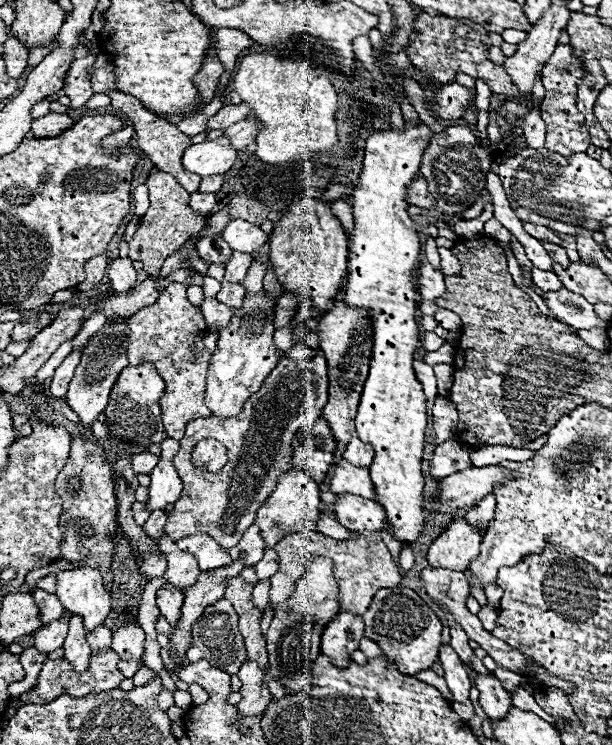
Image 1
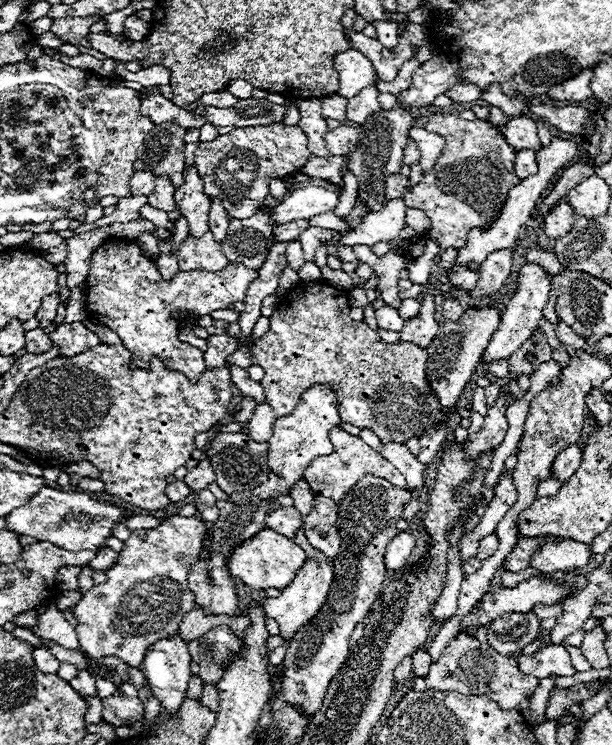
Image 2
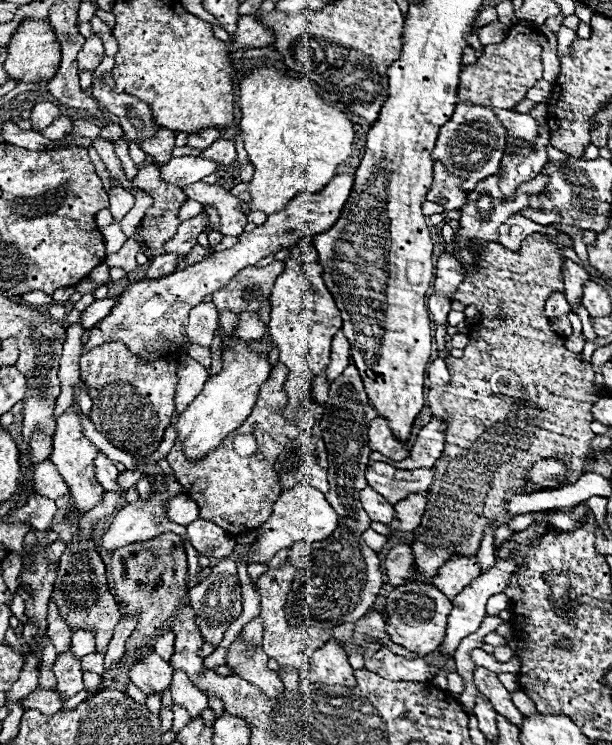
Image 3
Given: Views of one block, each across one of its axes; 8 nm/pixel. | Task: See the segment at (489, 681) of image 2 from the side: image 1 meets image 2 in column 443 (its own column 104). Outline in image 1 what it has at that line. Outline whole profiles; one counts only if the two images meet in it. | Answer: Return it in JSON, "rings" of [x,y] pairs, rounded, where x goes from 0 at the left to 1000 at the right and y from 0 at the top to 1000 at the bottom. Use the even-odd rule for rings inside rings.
{"rings":[[[173,872],[163,881],[150,881],[144,899],[134,902],[134,905],[121,902],[118,894],[108,886],[75,886],[72,894],[69,894],[65,907],[59,913],[59,921],[49,923],[46,929],[39,929],[33,934],[33,940],[39,945],[75,945],[75,942],[92,940],[101,932],[111,932],[111,934],[121,934],[121,937],[134,937],[134,934],[141,934],[147,929],[170,929],[170,926],[193,923],[196,915],[203,913],[199,902],[193,899],[193,886],[196,886],[196,881],[190,875]]]}

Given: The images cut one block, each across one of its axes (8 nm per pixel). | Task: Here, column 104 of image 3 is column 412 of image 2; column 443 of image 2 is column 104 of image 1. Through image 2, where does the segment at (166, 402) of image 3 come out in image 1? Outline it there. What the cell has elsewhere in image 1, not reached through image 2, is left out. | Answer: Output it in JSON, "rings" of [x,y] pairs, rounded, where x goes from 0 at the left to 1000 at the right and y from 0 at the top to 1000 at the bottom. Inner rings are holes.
{"rings":[[[245,486],[225,489],[225,491],[206,491],[183,526],[180,526],[180,540],[170,550],[170,561],[173,561],[173,572],[180,577],[180,583],[199,593],[219,596],[219,599],[235,599],[242,601],[245,596],[261,596],[271,588],[268,572],[265,572],[265,553],[261,553],[261,542],[258,537],[268,532],[268,510],[261,507],[261,502],[255,499],[255,494]]]}

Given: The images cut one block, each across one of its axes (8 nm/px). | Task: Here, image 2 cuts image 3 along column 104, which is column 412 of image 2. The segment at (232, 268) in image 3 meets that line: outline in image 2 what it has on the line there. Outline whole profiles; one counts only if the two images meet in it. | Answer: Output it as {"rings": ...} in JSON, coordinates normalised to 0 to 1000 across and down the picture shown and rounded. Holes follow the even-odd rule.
{"rings":[[[693,395],[686,405],[686,419],[676,427],[660,430],[660,440],[654,443],[654,456],[650,459],[673,459],[673,462],[690,462],[696,467],[703,456],[716,448],[719,435],[712,432],[712,408],[706,395]]]}

